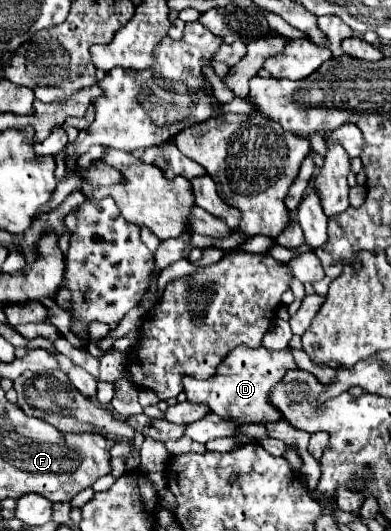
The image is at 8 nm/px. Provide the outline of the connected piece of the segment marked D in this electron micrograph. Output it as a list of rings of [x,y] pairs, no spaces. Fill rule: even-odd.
[[[237,346],[235,350],[229,352],[225,362],[217,366],[217,374],[213,374],[213,378],[209,380],[185,378],[185,394],[187,400],[195,404],[205,404],[217,416],[235,420],[237,424],[249,424],[249,422],[267,424],[283,418],[281,410],[271,404],[271,392],[283,380],[283,376],[293,368],[295,368],[293,354],[289,348],[267,350],[263,346],[259,348]]]

